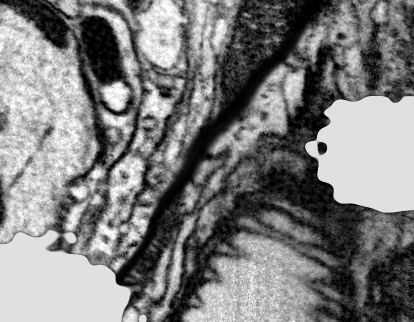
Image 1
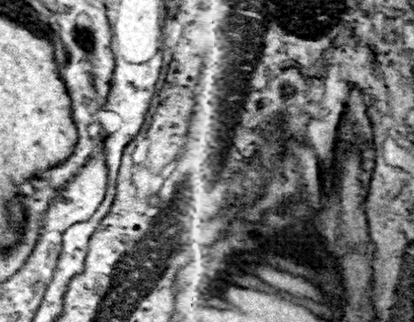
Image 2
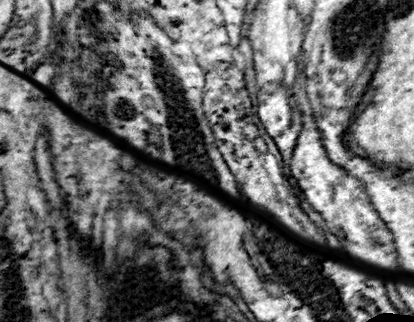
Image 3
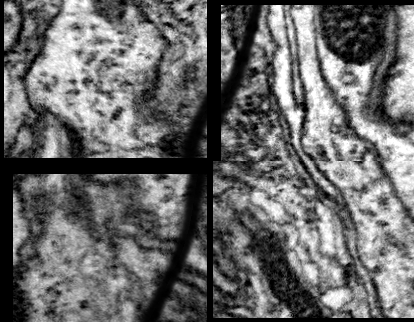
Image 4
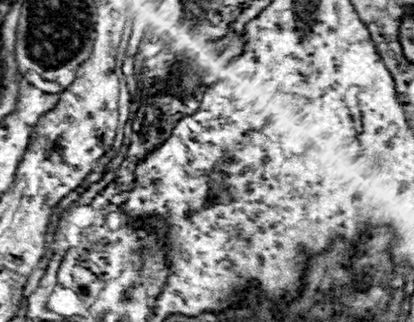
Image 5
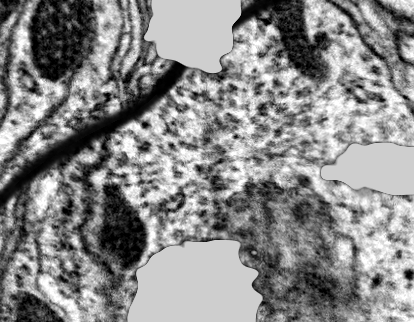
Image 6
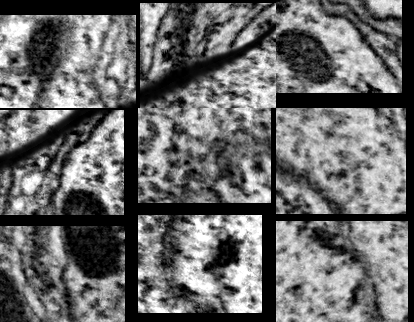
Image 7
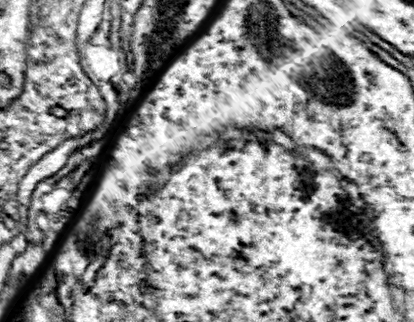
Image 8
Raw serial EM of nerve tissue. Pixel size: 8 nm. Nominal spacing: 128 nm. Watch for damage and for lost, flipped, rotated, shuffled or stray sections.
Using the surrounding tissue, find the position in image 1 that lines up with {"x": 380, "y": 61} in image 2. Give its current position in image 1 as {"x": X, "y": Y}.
{"x": 360, "y": 55}

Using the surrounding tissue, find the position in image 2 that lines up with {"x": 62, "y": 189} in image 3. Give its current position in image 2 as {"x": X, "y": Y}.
{"x": 356, "y": 199}

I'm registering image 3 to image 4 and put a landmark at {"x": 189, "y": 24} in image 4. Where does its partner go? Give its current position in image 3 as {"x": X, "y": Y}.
{"x": 155, "y": 42}

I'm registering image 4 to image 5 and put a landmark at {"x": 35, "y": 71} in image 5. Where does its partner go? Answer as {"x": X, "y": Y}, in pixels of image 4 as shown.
{"x": 377, "y": 65}

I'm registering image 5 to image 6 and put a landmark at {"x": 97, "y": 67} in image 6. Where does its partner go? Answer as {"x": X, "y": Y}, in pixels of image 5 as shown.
{"x": 89, "y": 52}

